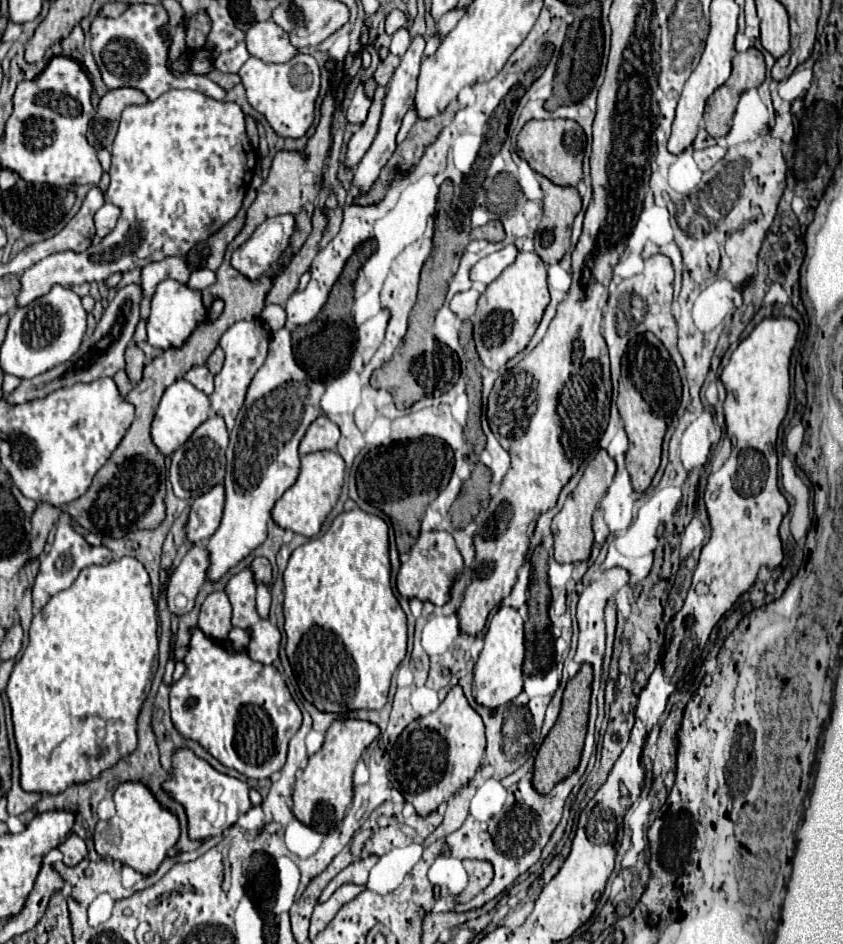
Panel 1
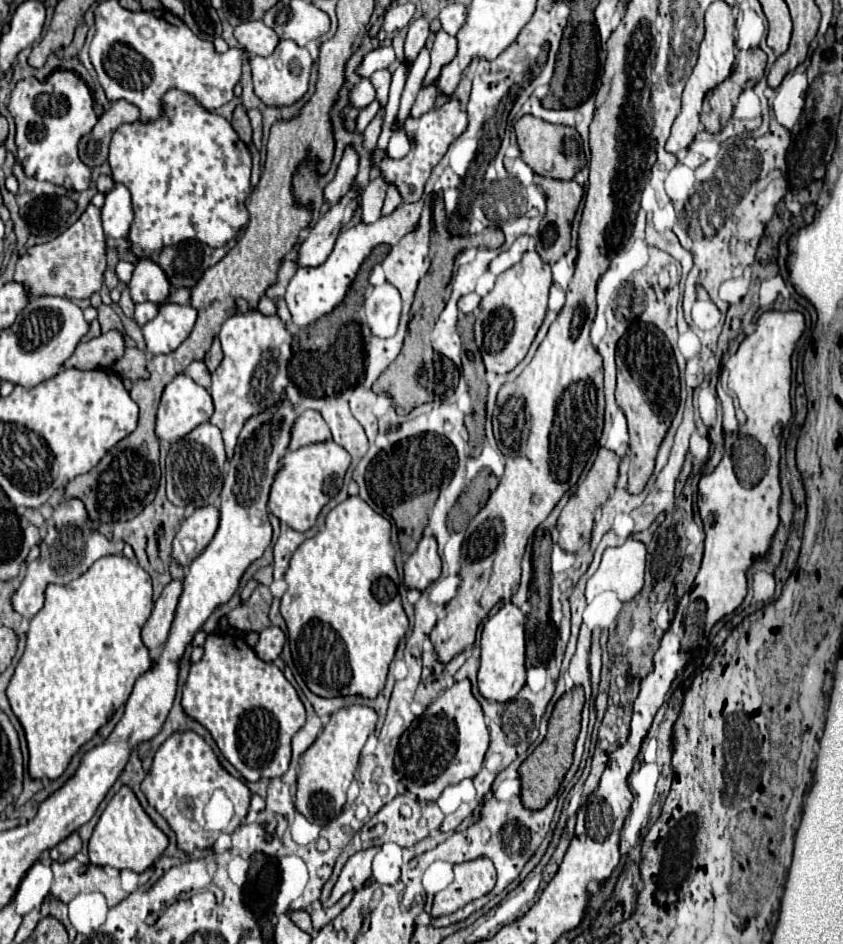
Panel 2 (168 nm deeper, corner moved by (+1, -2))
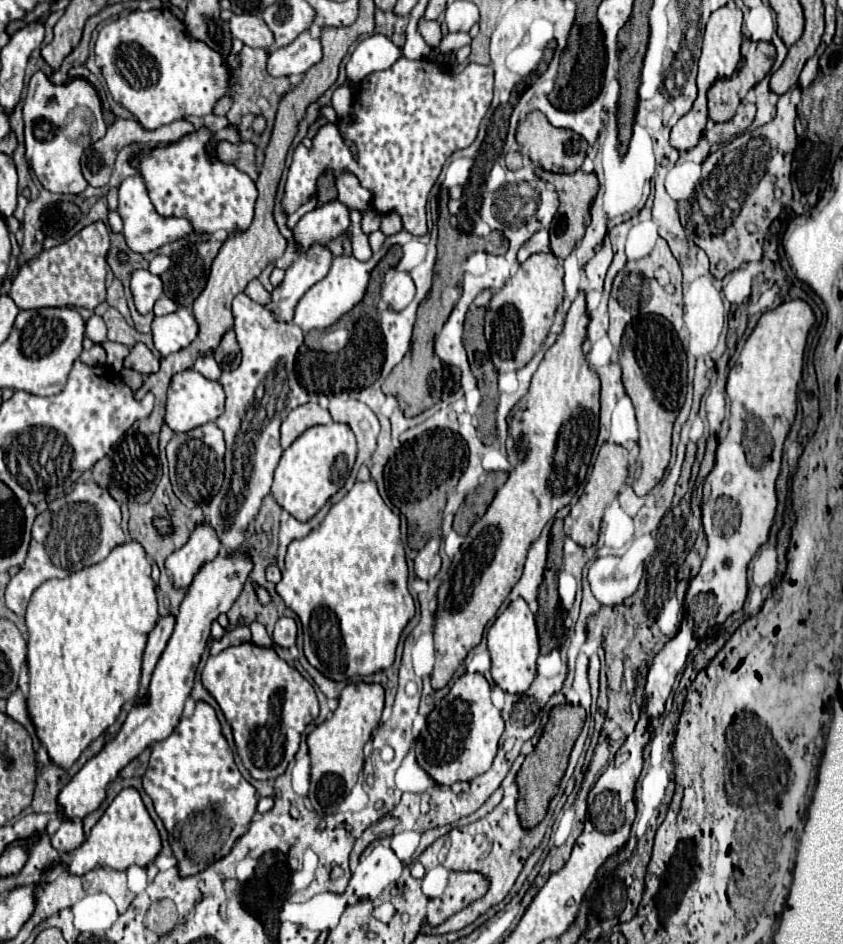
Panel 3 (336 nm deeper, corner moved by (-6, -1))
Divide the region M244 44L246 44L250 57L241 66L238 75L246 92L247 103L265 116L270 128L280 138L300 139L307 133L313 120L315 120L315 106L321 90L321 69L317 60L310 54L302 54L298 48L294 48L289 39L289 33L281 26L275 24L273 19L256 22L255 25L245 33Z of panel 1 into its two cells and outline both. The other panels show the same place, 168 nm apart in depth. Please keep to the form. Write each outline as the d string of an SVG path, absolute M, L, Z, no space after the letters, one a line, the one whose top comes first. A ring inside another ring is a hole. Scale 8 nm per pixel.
M273 19L256 22L245 33L244 44L250 56L266 64L285 64L299 54L289 39L289 33L275 24Z
M299 53L285 64L266 64L250 56L238 75L246 92L247 103L265 116L280 138L300 139L315 120L315 106L321 90L321 69L310 54Z

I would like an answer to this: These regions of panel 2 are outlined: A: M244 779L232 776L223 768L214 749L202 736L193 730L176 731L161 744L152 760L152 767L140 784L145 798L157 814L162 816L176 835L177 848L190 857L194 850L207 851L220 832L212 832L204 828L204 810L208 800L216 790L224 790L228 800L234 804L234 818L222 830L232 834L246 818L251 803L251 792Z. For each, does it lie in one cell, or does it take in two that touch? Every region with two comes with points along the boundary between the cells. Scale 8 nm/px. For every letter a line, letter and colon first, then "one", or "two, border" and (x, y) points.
A: one

